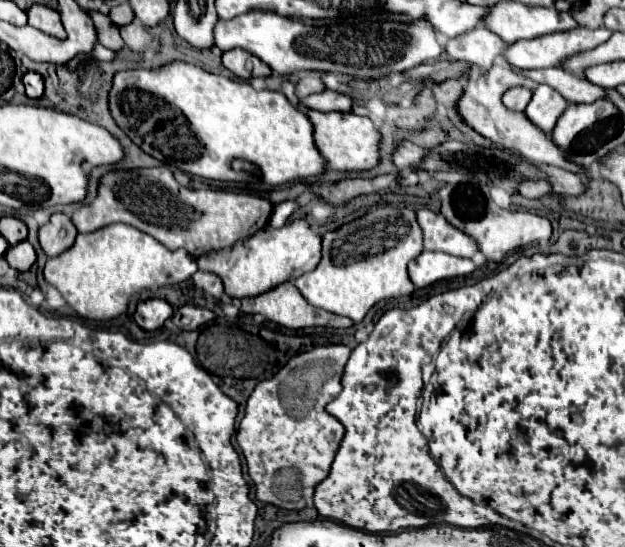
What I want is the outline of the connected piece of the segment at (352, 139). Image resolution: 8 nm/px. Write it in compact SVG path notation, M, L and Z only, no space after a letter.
M309 110L307 114L315 126L315 144L321 156L327 160L329 168L341 172L365 172L379 164L381 132L367 116L341 114L341 112L317 112L317 110Z

